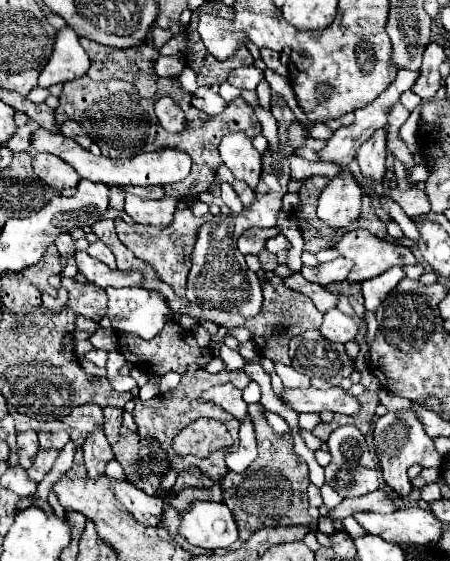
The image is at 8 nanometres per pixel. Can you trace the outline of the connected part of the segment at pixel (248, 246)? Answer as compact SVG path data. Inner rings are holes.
M268 227L268 229L248 229L240 239L238 239L238 249L242 255L248 255L248 253L258 253L264 249L266 241L270 237L276 237L280 235L280 229L278 227Z

